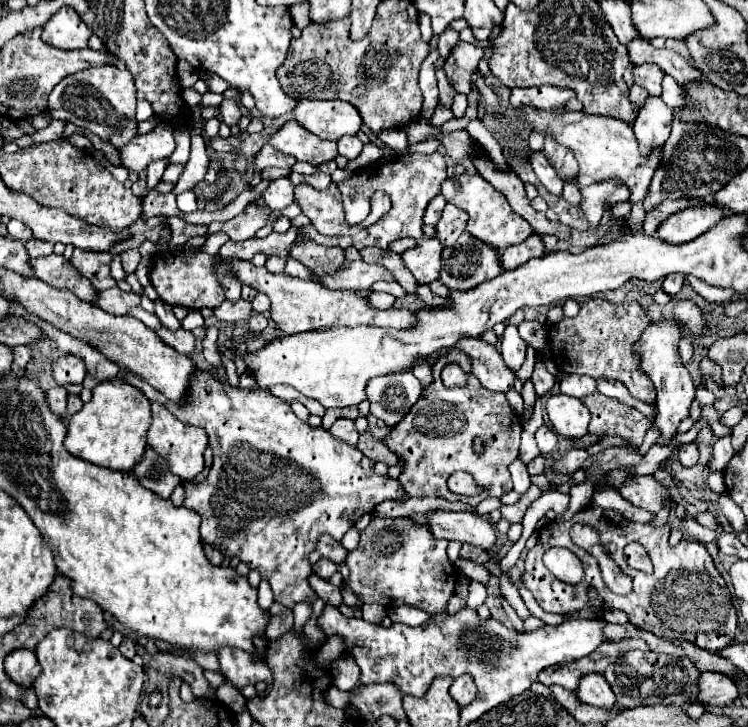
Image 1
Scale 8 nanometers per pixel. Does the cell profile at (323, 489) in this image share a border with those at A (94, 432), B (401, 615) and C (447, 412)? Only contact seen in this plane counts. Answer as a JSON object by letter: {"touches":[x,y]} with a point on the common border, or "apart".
{"A":{"touches":[135,387]},"B":"apart","C":{"touches":[401,486]}}

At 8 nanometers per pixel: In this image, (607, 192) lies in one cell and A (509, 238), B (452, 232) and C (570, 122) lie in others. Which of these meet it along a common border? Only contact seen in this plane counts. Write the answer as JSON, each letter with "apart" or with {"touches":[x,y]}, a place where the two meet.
{"A":"apart","B":"apart","C":{"touches":[610,179]}}

